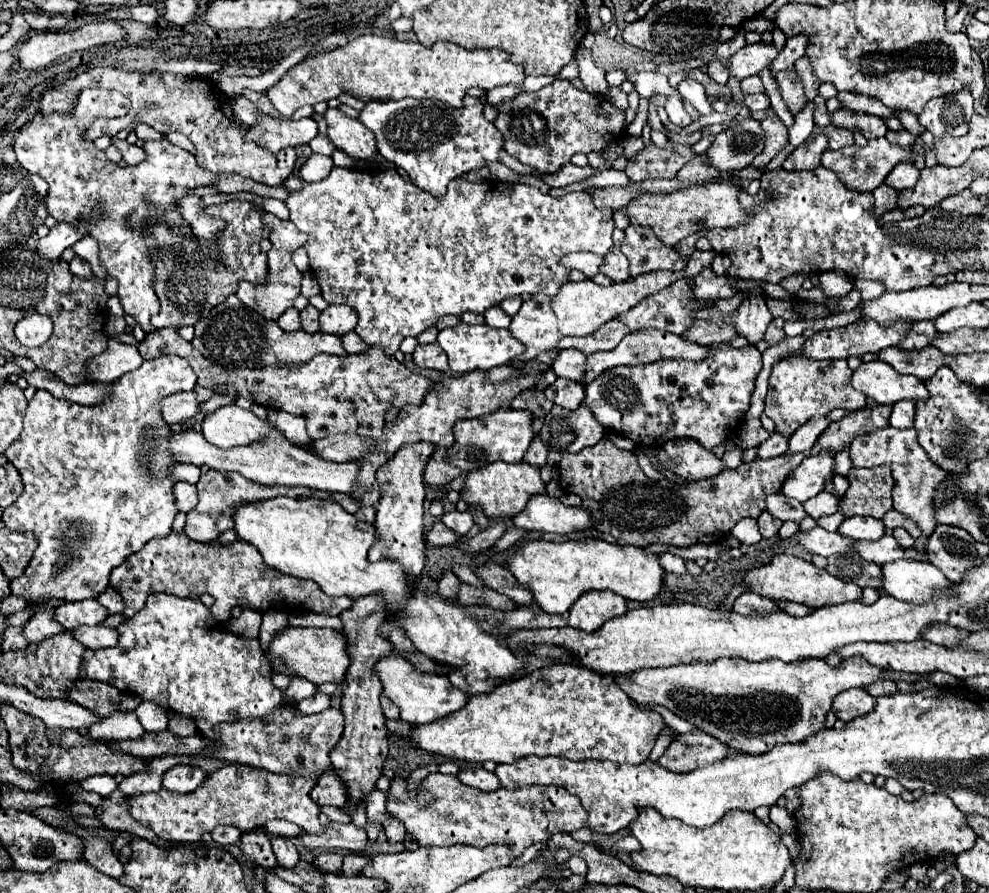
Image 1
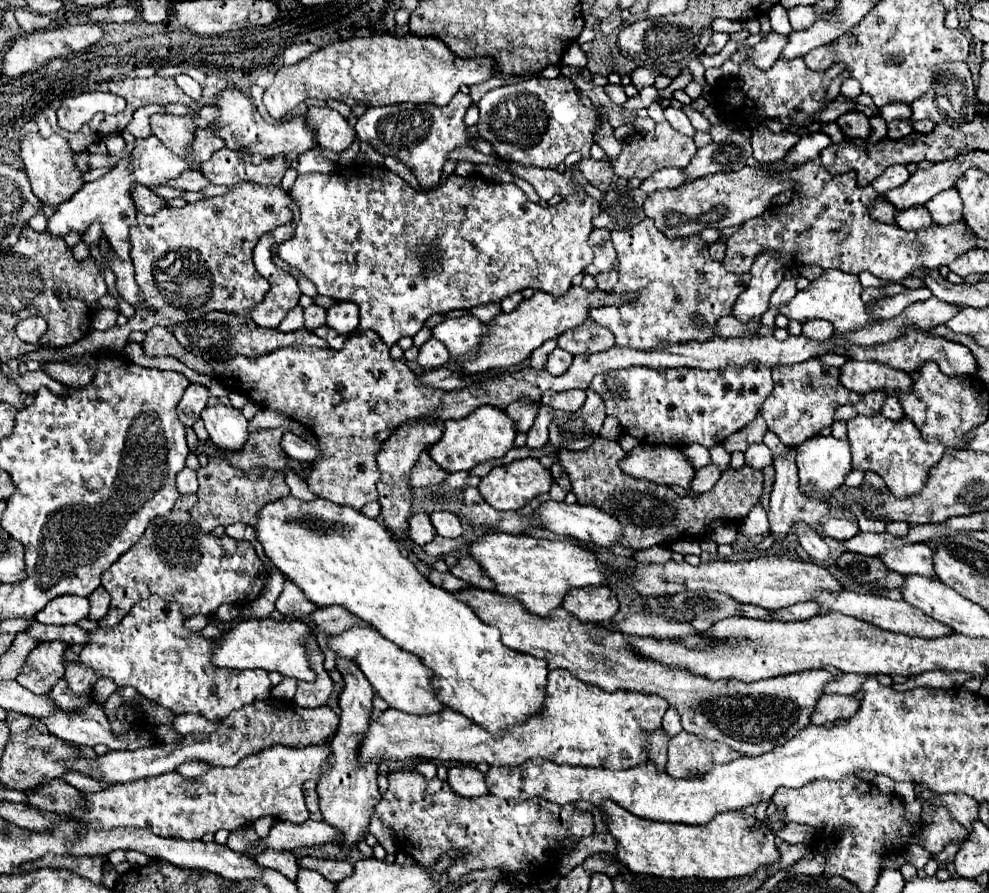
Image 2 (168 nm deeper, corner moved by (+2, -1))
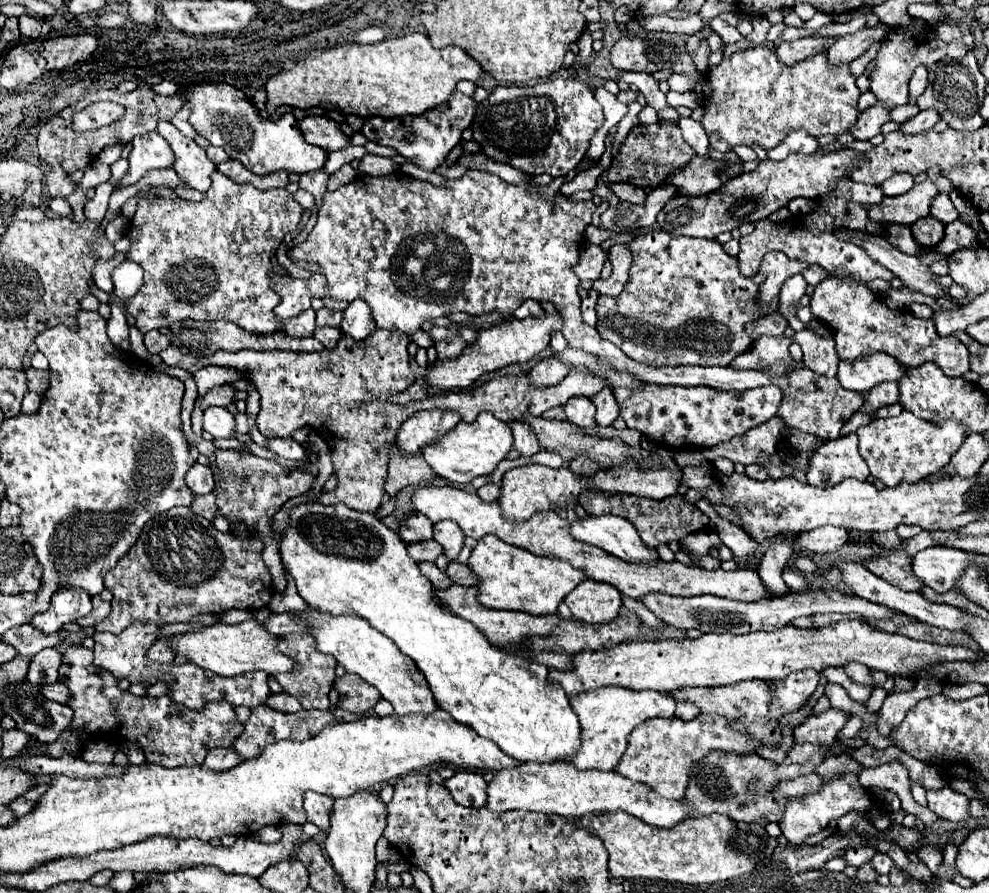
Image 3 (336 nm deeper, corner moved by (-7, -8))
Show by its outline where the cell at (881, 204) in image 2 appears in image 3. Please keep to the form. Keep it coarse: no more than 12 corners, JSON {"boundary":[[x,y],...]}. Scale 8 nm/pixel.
{"boundary":[[887,225],[887,241],[907,255],[919,243],[905,225]]}

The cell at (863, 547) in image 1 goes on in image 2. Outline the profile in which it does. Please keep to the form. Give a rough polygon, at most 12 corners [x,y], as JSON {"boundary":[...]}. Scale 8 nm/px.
{"boundary":[[902,544],[880,554],[900,574],[936,576],[928,544]]}

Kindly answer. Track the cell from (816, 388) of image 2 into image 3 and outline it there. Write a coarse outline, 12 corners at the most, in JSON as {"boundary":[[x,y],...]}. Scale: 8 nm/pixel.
{"boundary":[[803,367],[779,417],[823,441],[839,437],[861,393]]}

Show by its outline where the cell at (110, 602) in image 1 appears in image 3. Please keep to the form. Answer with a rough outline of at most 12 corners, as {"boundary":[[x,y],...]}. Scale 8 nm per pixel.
{"boundary":[[111,591],[93,597],[93,611],[75,623],[93,627],[111,611]]}

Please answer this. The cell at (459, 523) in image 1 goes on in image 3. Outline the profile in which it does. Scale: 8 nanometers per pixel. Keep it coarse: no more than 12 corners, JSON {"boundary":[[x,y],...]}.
{"boundary":[[453,521],[433,525],[433,539],[443,555],[457,559],[463,547],[463,531]]}

